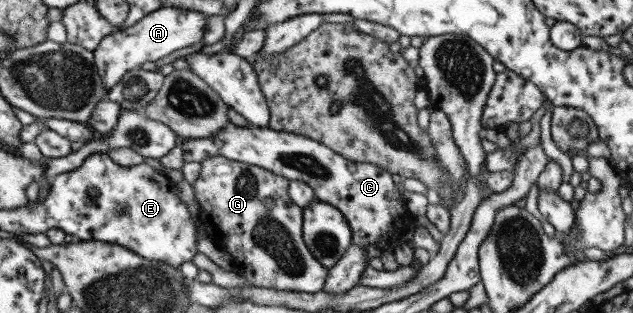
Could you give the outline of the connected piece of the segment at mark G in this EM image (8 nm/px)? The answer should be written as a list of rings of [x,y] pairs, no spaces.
[[[224,156],[203,159],[200,164],[200,172],[193,188],[199,207],[198,219],[210,223],[216,235],[223,240],[222,248],[232,256],[236,272],[255,287],[301,293],[321,291],[327,269],[314,260],[302,240],[301,209],[287,194],[289,181],[261,167],[232,161]]]

